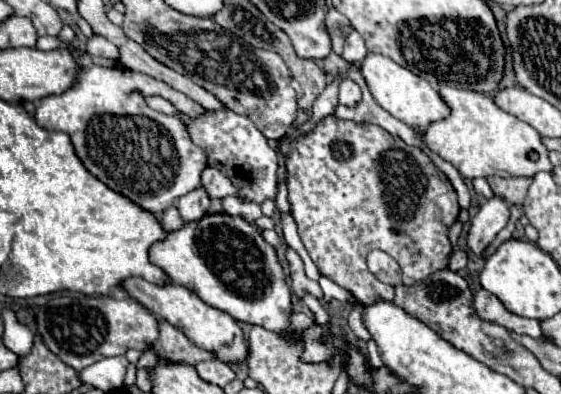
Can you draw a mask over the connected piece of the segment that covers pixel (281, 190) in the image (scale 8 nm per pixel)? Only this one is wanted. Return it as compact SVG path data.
M288 174L280 180L280 186L278 186L278 196L276 196L276 208L278 208L280 212L290 212L288 192L286 192L286 178L288 178Z

